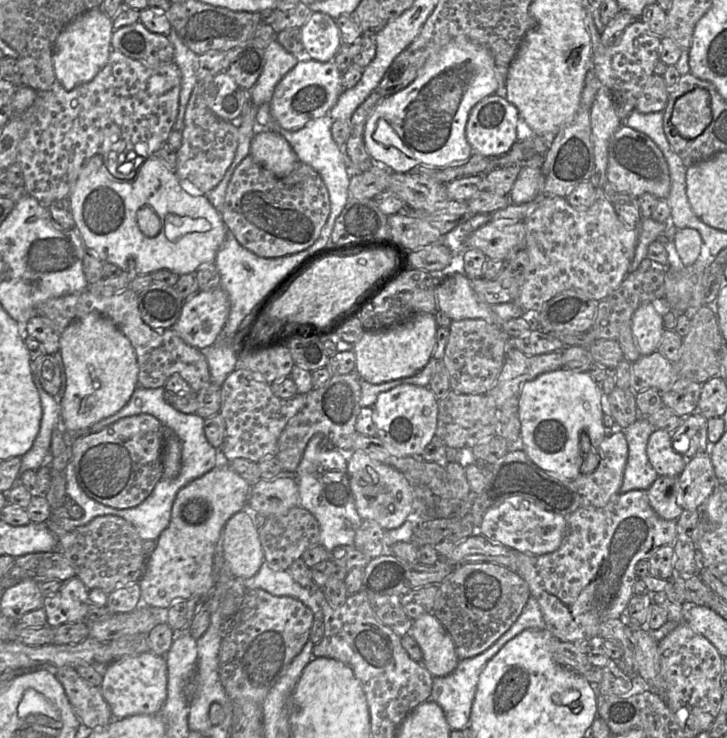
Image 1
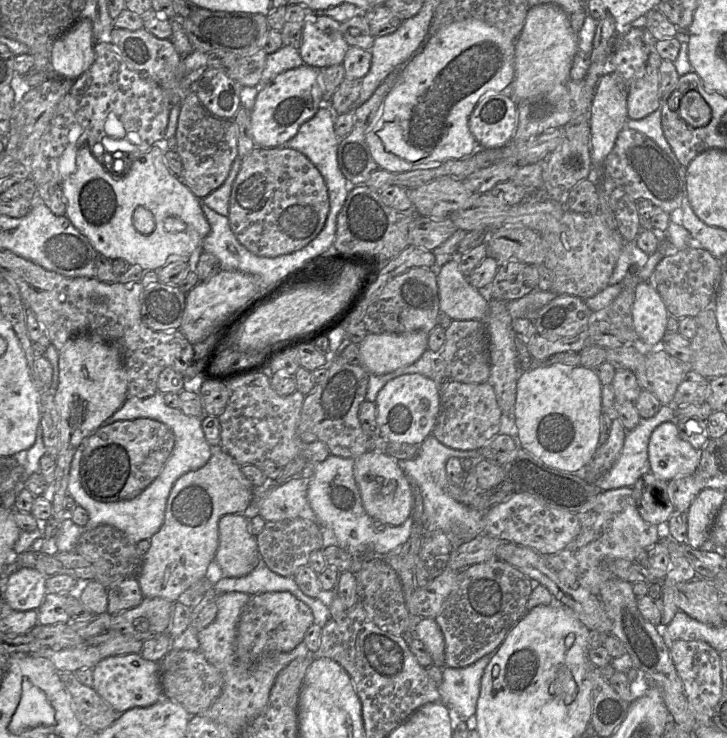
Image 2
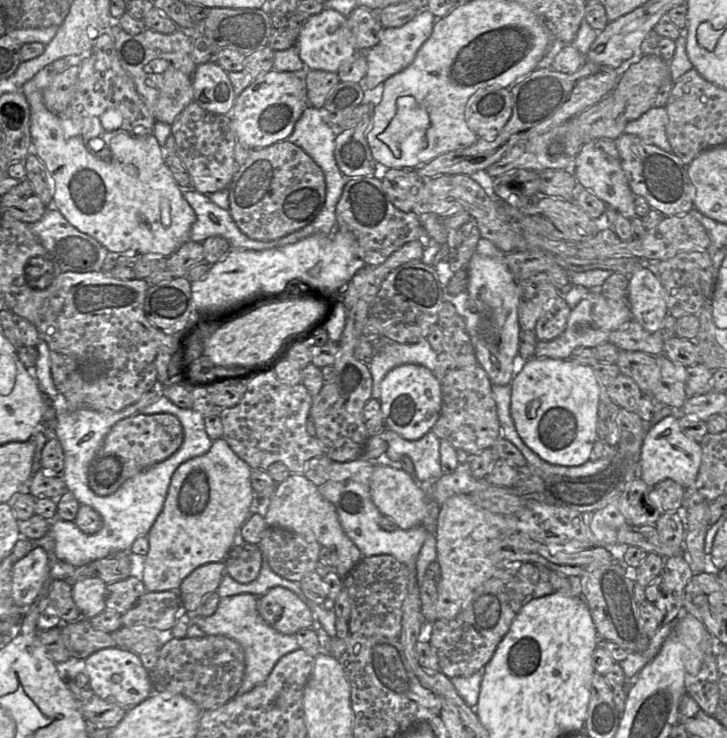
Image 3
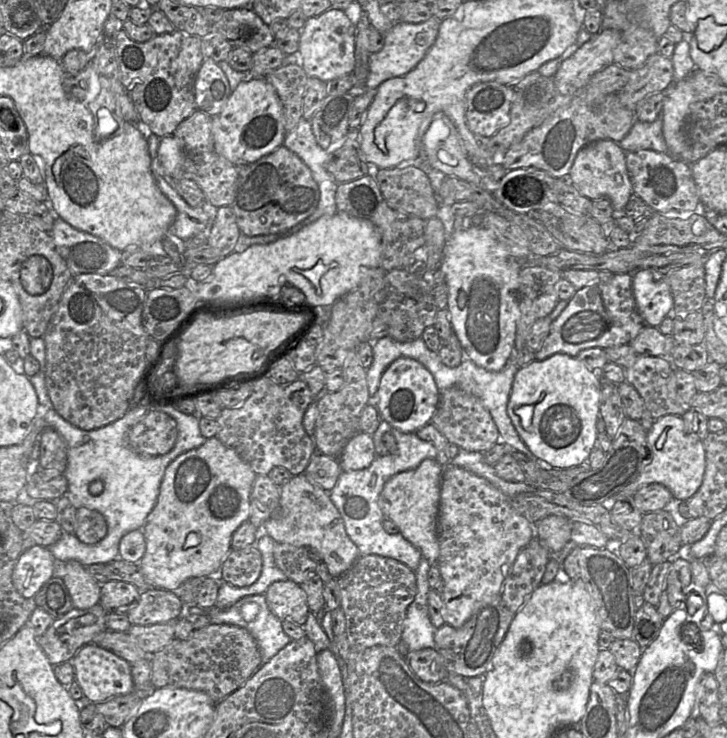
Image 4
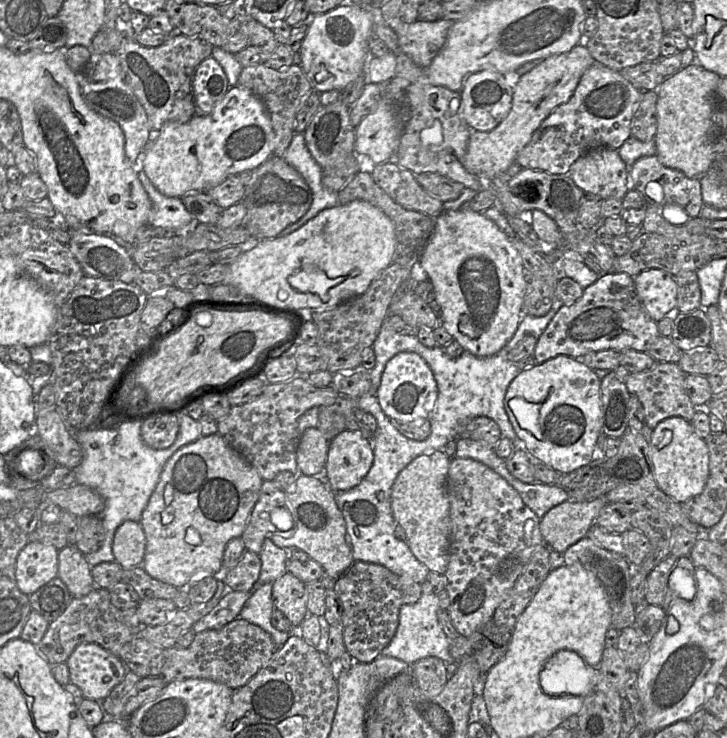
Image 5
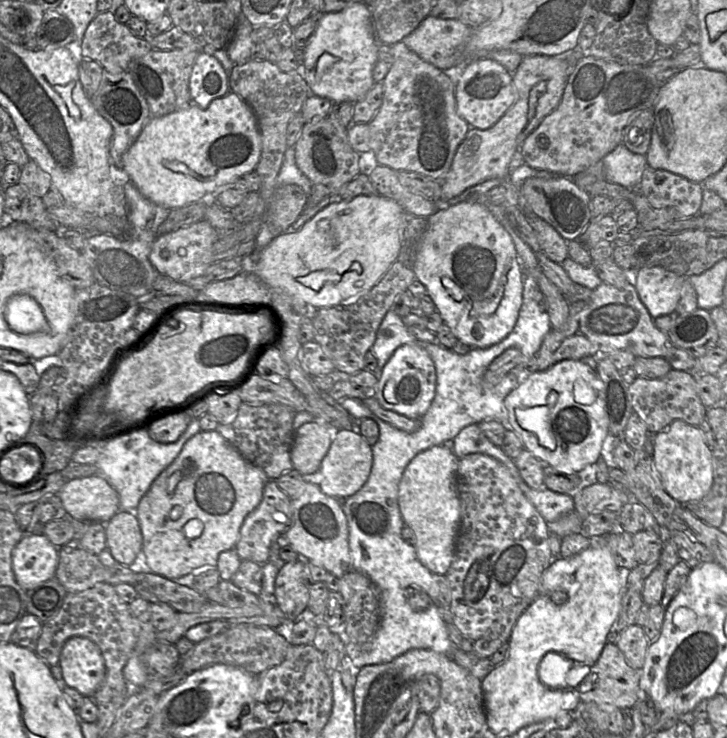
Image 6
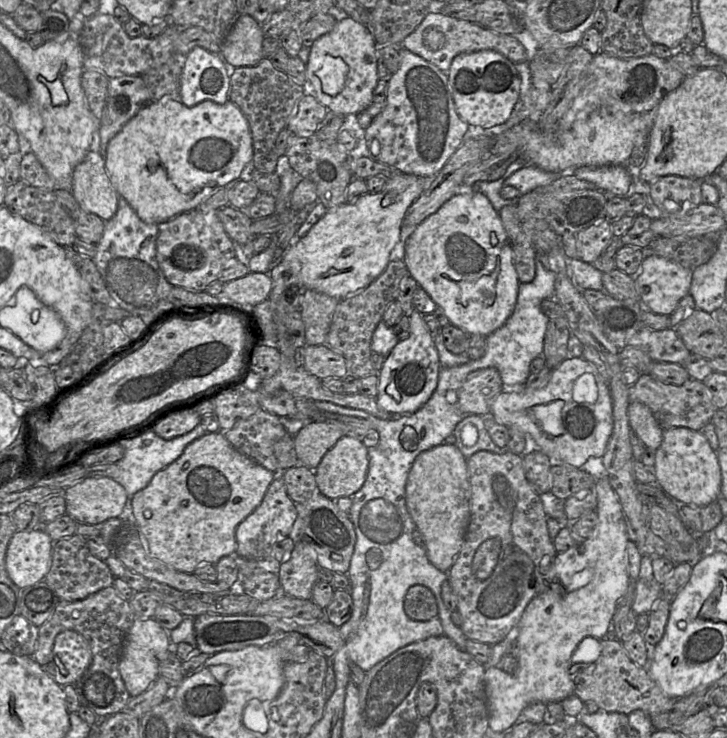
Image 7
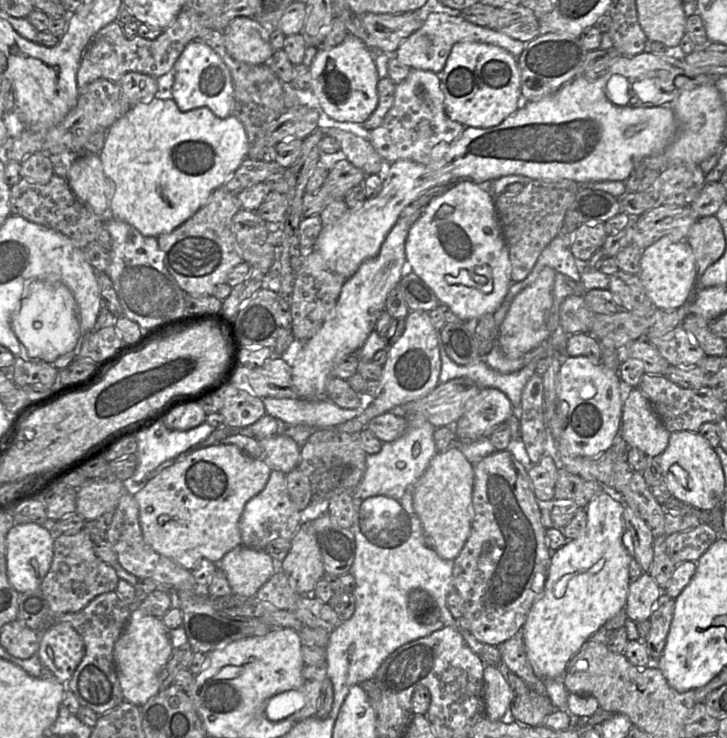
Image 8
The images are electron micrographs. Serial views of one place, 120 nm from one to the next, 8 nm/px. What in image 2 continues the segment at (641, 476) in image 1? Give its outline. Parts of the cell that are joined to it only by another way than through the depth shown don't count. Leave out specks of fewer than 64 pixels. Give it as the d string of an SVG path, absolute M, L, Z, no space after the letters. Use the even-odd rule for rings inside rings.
M662 405L653 417L641 418L634 429L626 432L618 459L607 472L594 480L600 490L632 487L641 476L650 472L648 460L650 436L657 426L672 421L674 410L673 405Z

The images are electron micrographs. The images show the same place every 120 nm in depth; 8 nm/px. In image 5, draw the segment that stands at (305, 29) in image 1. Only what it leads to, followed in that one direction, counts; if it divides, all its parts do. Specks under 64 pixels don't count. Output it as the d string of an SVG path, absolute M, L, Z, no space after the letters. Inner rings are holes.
M343 2L336 8L323 14L312 15L308 21L308 31L299 53L305 76L313 90L318 93L342 91L348 84L364 74L364 63L368 56L370 41L374 36L372 14L351 2ZM328 72L328 77L318 82L315 75Z

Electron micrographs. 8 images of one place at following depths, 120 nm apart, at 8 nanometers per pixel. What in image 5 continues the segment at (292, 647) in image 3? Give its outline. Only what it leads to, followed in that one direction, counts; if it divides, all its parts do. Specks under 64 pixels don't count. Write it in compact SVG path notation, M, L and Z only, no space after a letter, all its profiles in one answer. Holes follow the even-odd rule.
M265 583L252 591L250 598L244 604L238 618L253 623L268 632L275 644L281 647L293 632L283 632L272 625L271 615L274 609L272 583Z

